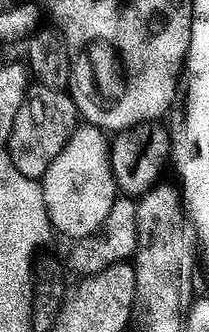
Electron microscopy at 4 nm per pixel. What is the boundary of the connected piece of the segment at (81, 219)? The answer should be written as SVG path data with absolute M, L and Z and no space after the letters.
M91 125L77 126L76 130L66 141L62 153L58 155L46 169L42 180L44 188L44 204L48 210L48 219L53 228L64 235L69 235L69 240L84 239L87 235L94 235L103 227L110 209L118 198L118 188L114 181L114 173L110 165L110 139L101 128Z

